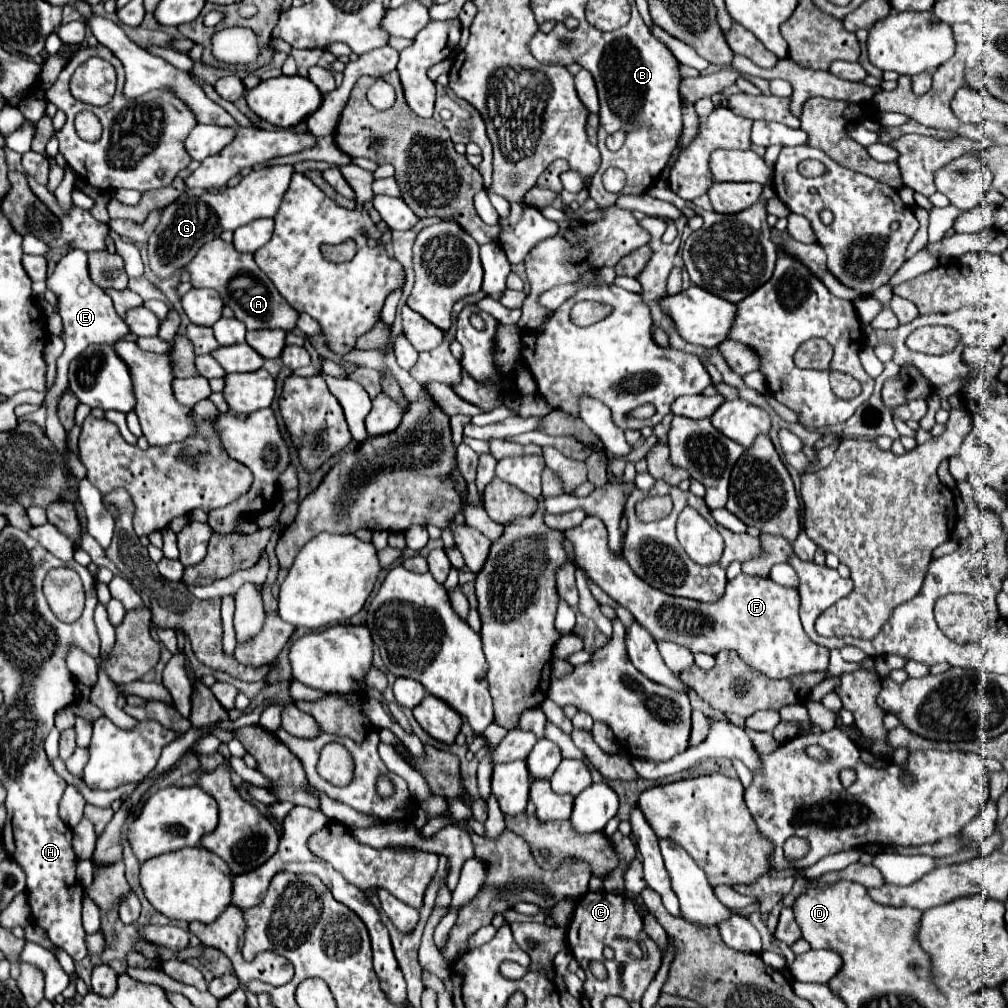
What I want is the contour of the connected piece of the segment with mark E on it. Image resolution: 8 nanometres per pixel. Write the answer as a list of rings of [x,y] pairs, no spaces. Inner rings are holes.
[[[72,250],[70,254],[66,254],[58,264],[54,274],[48,278],[48,290],[54,292],[56,300],[58,300],[58,314],[62,318],[62,340],[64,340],[64,352],[58,358],[58,376],[56,376],[56,384],[54,388],[46,394],[46,402],[48,402],[48,420],[46,420],[46,434],[48,438],[54,442],[54,446],[58,448],[58,452],[64,452],[64,428],[58,422],[56,416],[56,406],[58,406],[58,396],[66,392],[68,388],[68,366],[70,362],[84,352],[90,344],[114,344],[120,338],[124,338],[130,330],[126,326],[126,322],[116,314],[114,306],[112,306],[112,298],[98,286],[92,284],[90,276],[88,276],[88,258],[82,250]]]

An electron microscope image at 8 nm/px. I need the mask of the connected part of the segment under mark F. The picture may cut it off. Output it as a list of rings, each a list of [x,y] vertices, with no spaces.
[[[596,516],[584,518],[584,522],[580,526],[576,526],[576,530],[566,530],[566,538],[570,538],[574,542],[576,560],[586,570],[586,574],[606,594],[610,594],[616,602],[620,602],[620,606],[630,610],[632,616],[636,618],[636,622],[640,622],[656,640],[672,640],[682,646],[688,646],[692,652],[706,652],[706,654],[716,654],[720,650],[738,650],[738,654],[744,658],[744,662],[748,666],[752,666],[754,670],[758,670],[770,678],[790,678],[794,674],[808,674],[808,672],[818,672],[818,670],[828,668],[830,650],[814,644],[808,638],[808,634],[804,634],[804,630],[800,626],[800,616],[798,616],[798,608],[800,608],[798,592],[792,588],[778,586],[770,578],[756,578],[756,576],[738,574],[734,580],[728,582],[724,596],[714,604],[704,604],[704,602],[696,602],[696,600],[688,600],[688,598],[674,598],[674,596],[668,596],[668,594],[648,586],[642,578],[638,578],[630,570],[626,558],[622,554],[614,554],[610,550],[608,532],[606,532],[606,526],[600,518],[596,518]]]

